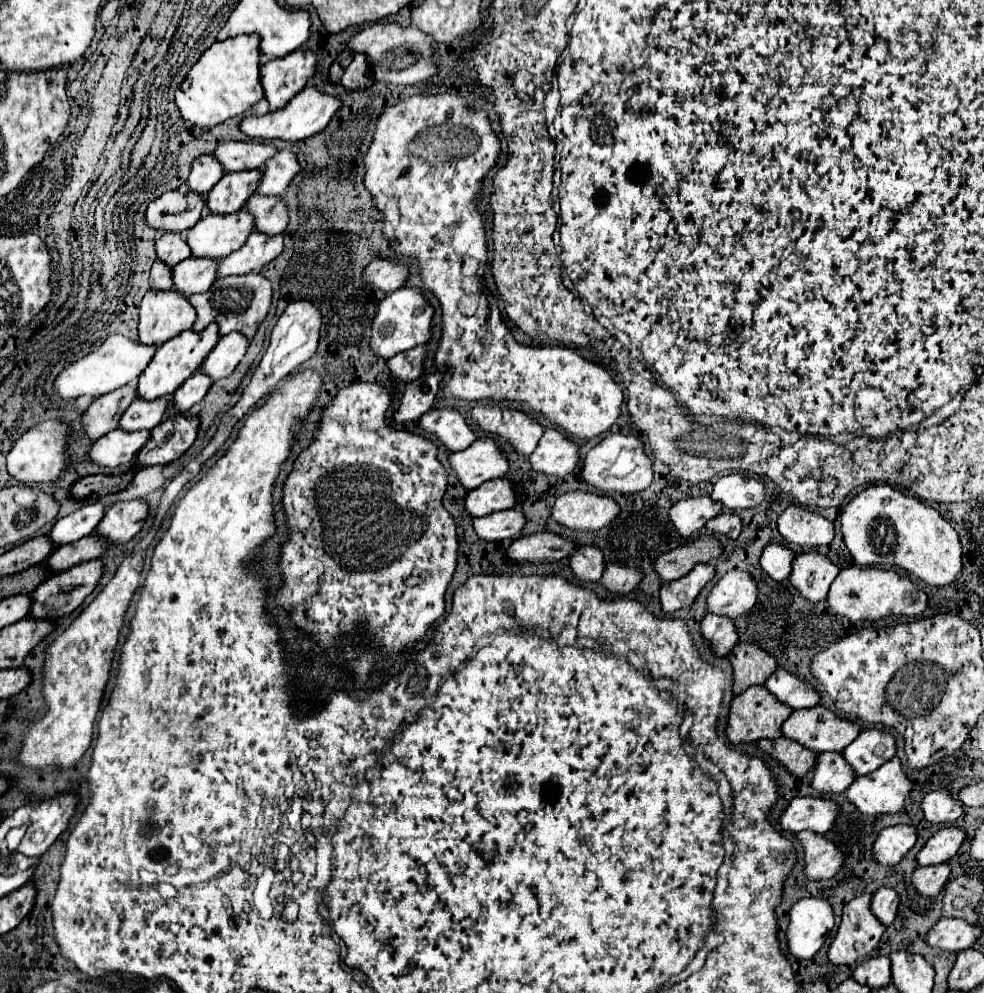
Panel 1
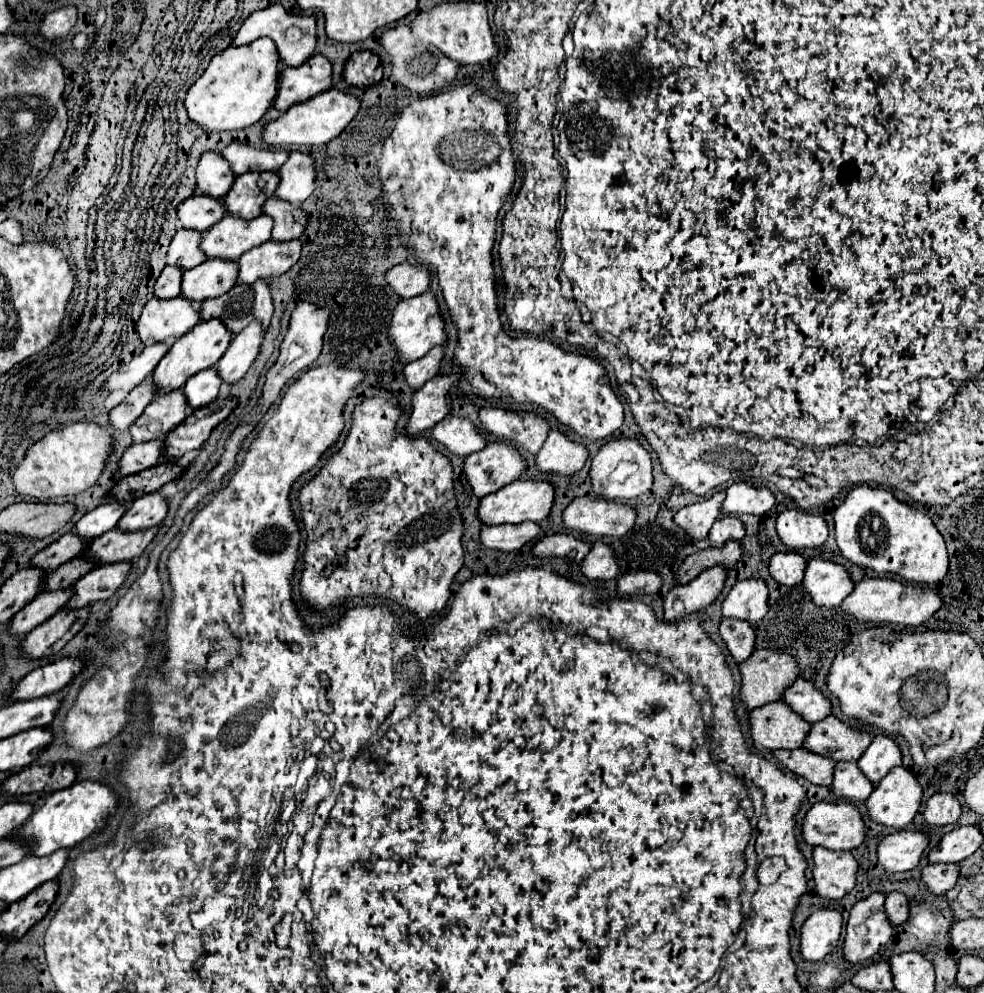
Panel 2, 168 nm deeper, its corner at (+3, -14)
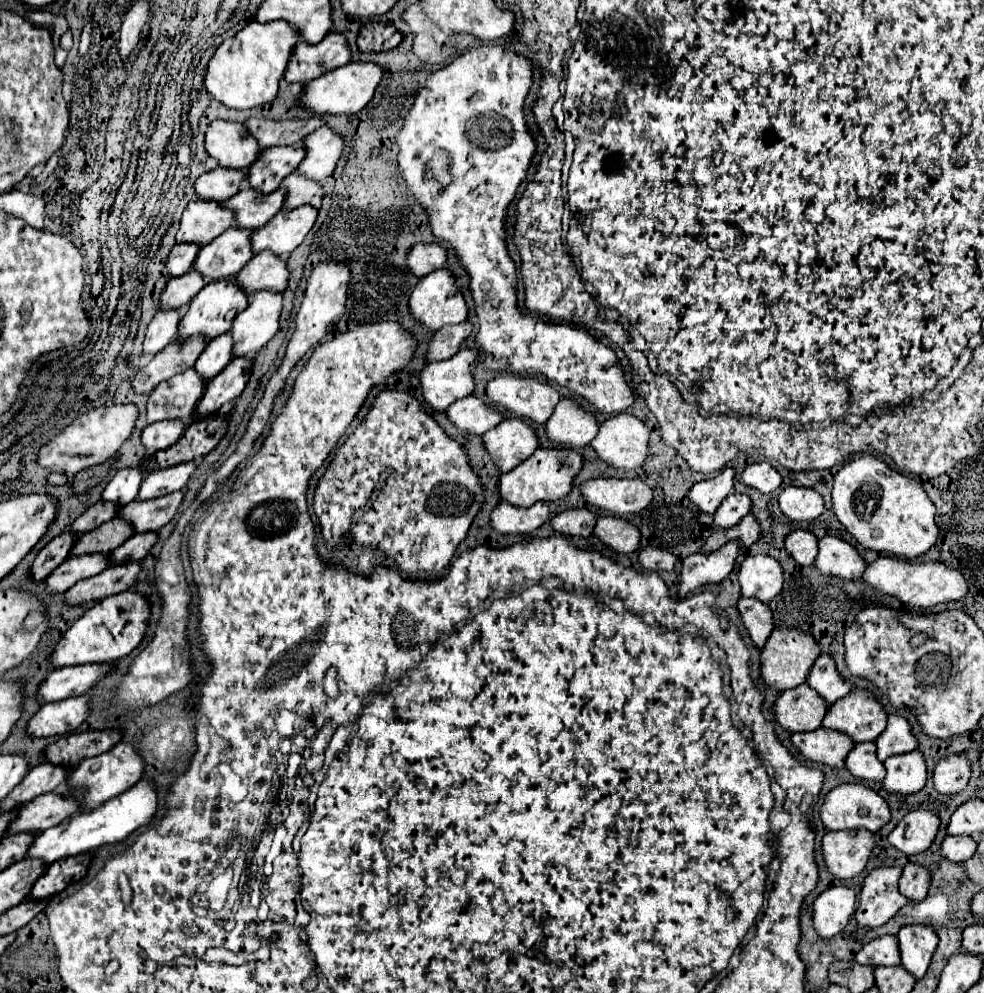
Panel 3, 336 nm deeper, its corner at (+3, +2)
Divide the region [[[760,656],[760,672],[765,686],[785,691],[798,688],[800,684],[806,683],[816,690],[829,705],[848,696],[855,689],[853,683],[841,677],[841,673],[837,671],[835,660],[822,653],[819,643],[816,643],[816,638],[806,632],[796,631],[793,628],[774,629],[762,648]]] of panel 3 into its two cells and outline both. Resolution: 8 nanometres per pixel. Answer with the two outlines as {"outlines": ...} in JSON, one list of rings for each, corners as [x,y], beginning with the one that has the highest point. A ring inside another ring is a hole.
{"outlines":[[[[793,628],[774,629],[760,652],[760,672],[765,686],[772,686],[781,691],[798,688],[800,684],[806,683],[811,672],[810,668],[813,668],[821,653],[819,643],[816,643],[813,635]]],[[[821,653],[810,670],[806,684],[816,690],[829,705],[835,704],[855,689],[853,683],[841,677],[835,660],[827,654]]]]}

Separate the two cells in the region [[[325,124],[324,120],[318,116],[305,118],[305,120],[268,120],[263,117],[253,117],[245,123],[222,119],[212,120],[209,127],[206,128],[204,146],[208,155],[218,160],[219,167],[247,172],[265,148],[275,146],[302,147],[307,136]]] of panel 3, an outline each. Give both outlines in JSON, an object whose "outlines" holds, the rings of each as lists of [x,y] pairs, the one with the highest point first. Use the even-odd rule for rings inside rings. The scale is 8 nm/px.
{"outlines":[[[[318,116],[305,120],[268,120],[253,117],[244,123],[244,127],[256,138],[260,148],[265,150],[275,146],[302,147],[307,136],[325,124]]],[[[218,119],[208,126],[204,146],[208,155],[218,160],[219,167],[247,172],[261,155],[262,149],[244,122]]]]}

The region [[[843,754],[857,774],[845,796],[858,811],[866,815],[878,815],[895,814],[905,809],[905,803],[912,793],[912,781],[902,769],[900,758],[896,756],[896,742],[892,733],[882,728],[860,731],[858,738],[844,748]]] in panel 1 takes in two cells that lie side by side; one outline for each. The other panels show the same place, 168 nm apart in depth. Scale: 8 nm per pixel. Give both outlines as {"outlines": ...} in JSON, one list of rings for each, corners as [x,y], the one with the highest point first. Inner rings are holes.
{"outlines":[[[[882,728],[860,731],[858,738],[844,748],[844,756],[857,776],[870,774],[896,756],[892,733]]],[[[894,756],[878,770],[857,776],[846,790],[846,799],[866,815],[901,812],[912,793],[912,781],[902,768],[900,758]]]]}

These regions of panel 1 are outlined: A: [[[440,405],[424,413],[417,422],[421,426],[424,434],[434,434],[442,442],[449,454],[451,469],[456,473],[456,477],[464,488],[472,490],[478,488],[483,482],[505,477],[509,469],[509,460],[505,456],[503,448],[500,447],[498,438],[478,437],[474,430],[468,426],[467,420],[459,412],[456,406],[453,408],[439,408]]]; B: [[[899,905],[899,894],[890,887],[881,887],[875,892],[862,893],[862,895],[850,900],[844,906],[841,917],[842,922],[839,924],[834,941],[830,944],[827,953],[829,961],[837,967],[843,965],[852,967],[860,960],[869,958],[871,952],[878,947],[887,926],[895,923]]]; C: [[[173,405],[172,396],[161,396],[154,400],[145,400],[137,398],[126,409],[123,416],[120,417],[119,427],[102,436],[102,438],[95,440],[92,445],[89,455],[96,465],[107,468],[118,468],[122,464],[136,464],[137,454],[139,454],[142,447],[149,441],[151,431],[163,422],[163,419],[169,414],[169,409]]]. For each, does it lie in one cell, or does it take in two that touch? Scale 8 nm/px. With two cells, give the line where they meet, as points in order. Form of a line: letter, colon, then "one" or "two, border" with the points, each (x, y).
A: two, border (479, 437), (463, 449), (450, 453)
B: two, border (873, 892), (870, 901), (871, 911), (886, 927)
C: two, border (119, 426), (127, 431), (136, 431), (138, 429), (150, 431)

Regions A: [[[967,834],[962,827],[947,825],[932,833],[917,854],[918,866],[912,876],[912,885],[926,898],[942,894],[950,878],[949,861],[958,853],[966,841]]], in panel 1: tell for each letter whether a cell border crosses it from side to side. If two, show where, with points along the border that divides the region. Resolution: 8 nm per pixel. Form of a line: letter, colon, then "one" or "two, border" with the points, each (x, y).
A: two, border (948, 862), (942, 861), (931, 865), (919, 865)

